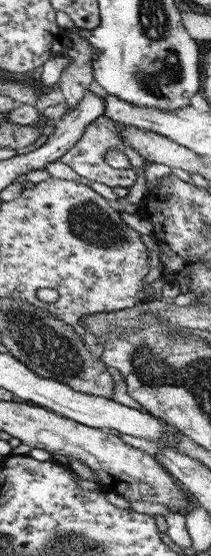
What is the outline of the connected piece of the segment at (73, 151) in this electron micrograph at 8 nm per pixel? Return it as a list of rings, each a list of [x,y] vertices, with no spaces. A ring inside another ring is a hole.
[[[104,115],[99,116],[99,118],[93,120],[93,122],[85,128],[81,137],[77,140],[77,143],[75,143],[69,151],[65,152],[65,154],[59,158],[59,161],[69,166],[69,168],[80,177],[91,182],[101,183],[109,188],[115,188],[115,186],[120,189],[130,188],[135,180],[141,177],[145,160],[139,156],[135,150],[131,150],[129,146],[125,146],[125,144],[121,142],[119,134],[115,134],[117,129],[119,129],[117,123],[106,118]],[[108,149],[115,149],[122,152],[122,154],[127,157],[131,167],[127,170],[114,170],[109,167],[109,165],[103,161]]]

